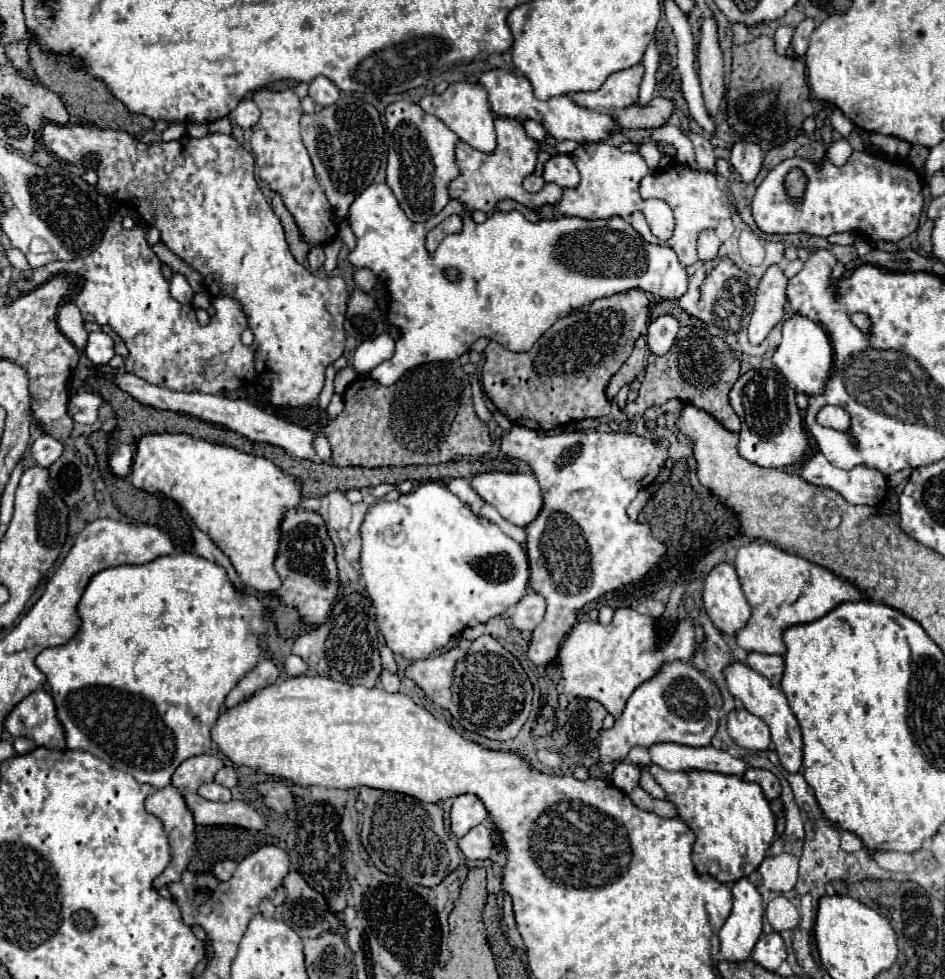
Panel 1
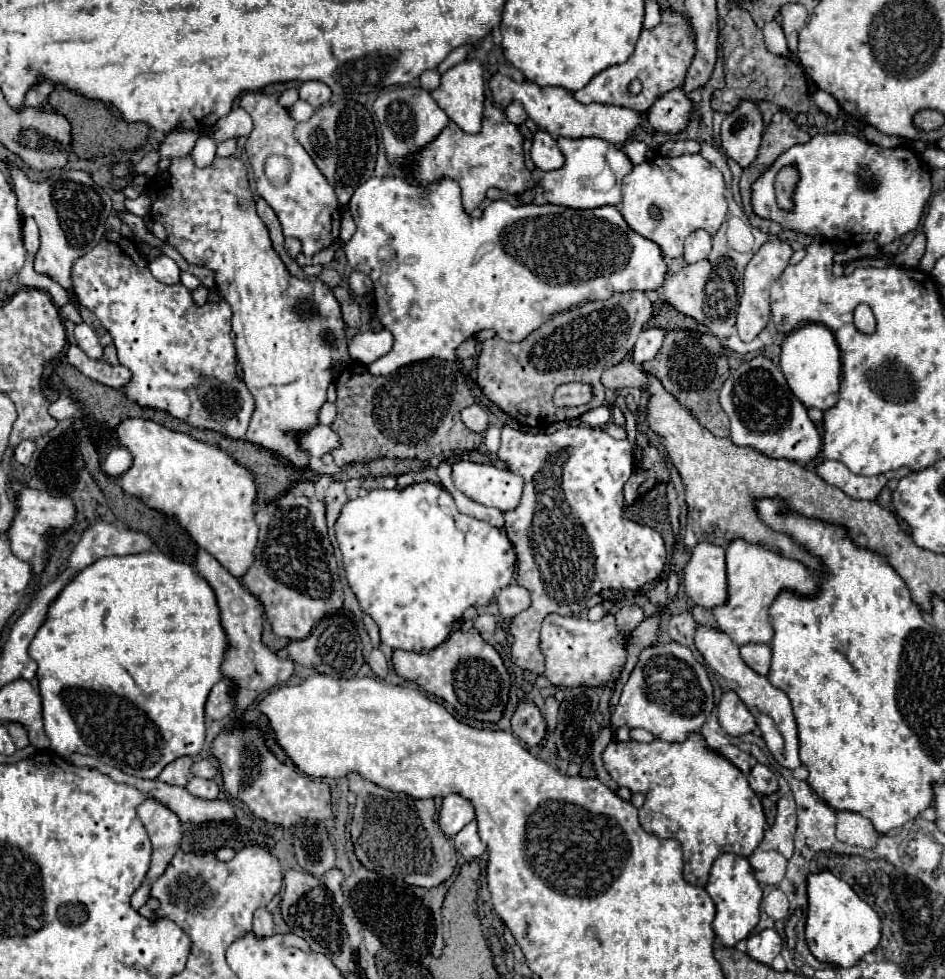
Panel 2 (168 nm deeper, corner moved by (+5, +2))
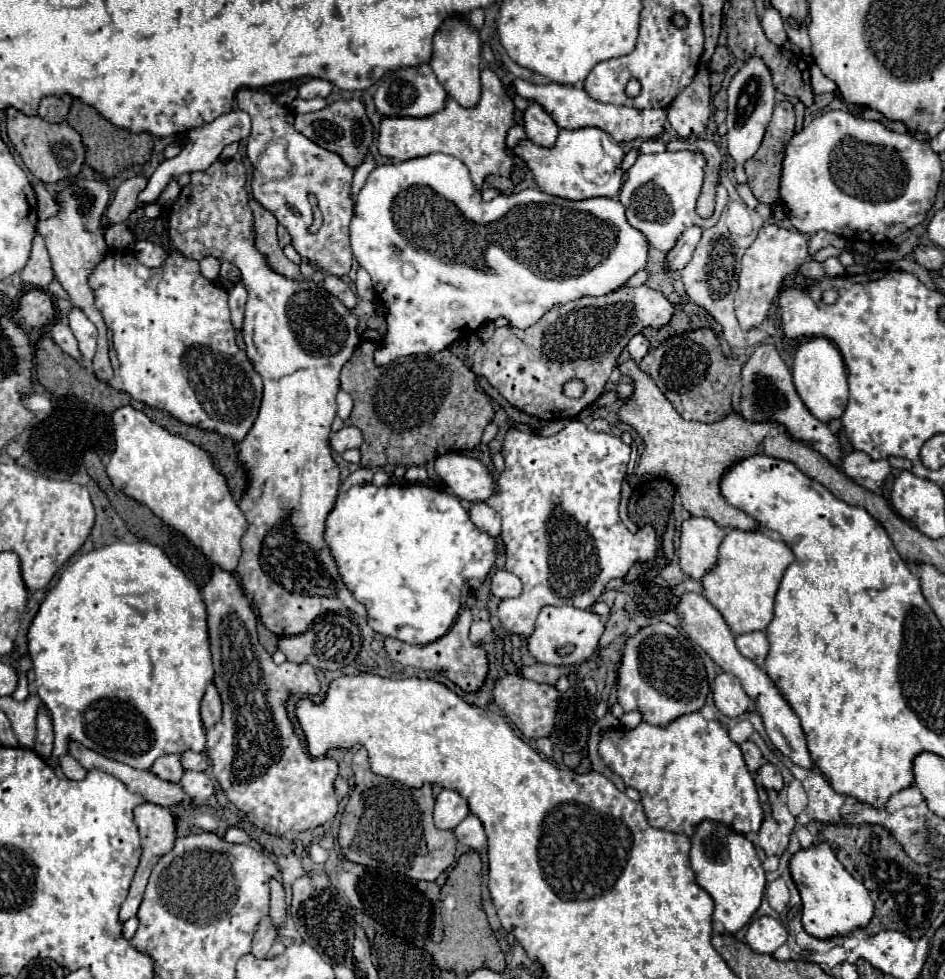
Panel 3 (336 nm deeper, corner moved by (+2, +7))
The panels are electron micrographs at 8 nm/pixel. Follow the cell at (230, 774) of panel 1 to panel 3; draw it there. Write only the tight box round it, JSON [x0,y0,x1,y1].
[180,752,208,770]

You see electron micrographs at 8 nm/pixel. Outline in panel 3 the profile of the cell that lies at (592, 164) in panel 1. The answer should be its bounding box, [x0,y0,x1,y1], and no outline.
[512,128,624,200]

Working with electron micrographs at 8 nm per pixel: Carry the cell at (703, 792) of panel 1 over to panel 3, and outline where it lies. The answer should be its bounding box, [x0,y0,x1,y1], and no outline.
[600,712,762,834]

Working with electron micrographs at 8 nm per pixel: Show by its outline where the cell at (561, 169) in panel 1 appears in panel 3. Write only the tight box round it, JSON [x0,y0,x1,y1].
[524,102,560,146]

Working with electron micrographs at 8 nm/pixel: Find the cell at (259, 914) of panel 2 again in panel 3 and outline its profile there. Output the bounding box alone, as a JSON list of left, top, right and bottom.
[252,916,276,958]

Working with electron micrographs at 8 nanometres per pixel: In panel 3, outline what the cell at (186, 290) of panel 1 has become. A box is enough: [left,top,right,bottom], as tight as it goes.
[136,240,166,268]

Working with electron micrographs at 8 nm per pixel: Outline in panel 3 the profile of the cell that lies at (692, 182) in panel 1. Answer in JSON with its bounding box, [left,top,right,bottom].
[618,150,728,252]

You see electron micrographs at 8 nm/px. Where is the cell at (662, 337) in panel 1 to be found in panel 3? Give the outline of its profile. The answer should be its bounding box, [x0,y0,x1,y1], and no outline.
[626,334,648,364]

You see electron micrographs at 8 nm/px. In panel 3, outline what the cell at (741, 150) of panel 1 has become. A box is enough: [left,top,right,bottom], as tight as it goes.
[726,56,774,184]

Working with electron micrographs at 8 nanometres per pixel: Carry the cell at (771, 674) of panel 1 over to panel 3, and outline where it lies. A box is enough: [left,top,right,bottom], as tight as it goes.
[736,630,768,666]

